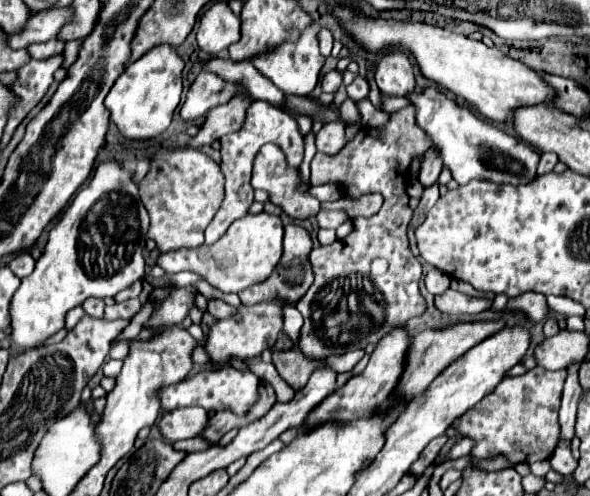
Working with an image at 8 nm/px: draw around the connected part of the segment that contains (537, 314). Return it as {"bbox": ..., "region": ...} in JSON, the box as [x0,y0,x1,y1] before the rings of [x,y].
{"bbox":[507,293,547,321],"region":[[[523,293],[521,297],[509,299],[507,309],[519,309],[525,311],[533,321],[543,321],[547,317],[547,303],[543,295],[537,293]]]}

